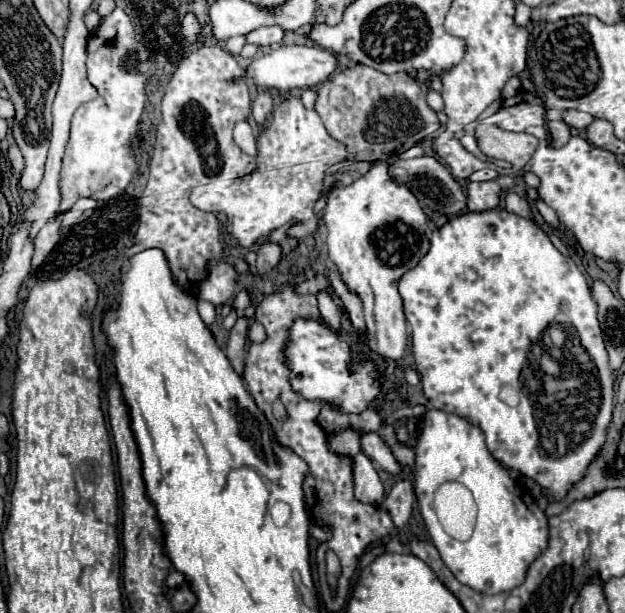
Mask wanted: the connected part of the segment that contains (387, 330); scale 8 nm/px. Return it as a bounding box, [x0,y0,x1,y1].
[322,163,430,361]

